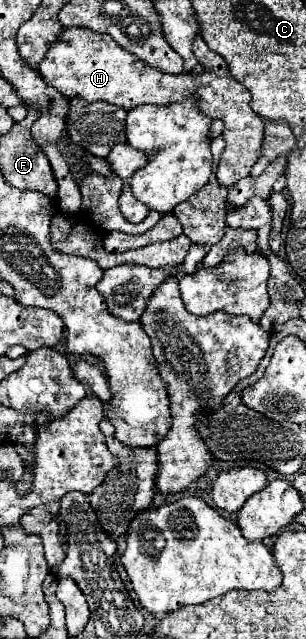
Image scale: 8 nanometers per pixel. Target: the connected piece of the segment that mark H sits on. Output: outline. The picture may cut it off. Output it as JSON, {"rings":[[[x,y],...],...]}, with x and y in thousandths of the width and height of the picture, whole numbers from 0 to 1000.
{"rings":[[[219,44],[199,63],[167,69],[127,110],[134,119],[147,119],[141,125],[186,138],[212,156],[232,156],[245,150],[284,160],[343,156],[415,175],[467,163],[546,166],[631,150],[650,163],[657,178],[690,188],[729,188],[722,213],[735,219],[735,235],[709,260],[709,282],[729,291],[761,291],[775,288],[775,282],[801,279],[820,269],[827,250],[840,250],[840,244],[853,241],[859,185],[820,172],[814,141],[755,119],[729,88],[683,78],[657,56],[644,56],[644,63],[631,66],[631,81],[644,97],[663,103],[657,116],[552,117],[513,113],[441,85],[402,78],[356,53],[317,53],[291,44]]]}

